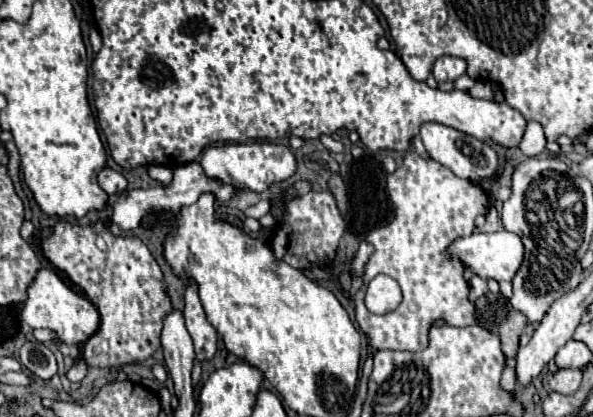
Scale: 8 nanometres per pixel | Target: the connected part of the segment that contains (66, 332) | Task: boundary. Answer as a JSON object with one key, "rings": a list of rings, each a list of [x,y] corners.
{"rings":[[[39,269],[27,293],[29,297],[25,301],[21,317],[31,329],[53,329],[59,335],[59,339],[67,345],[79,345],[87,341],[99,329],[99,313],[95,305],[89,299],[71,291],[53,269]]]}

